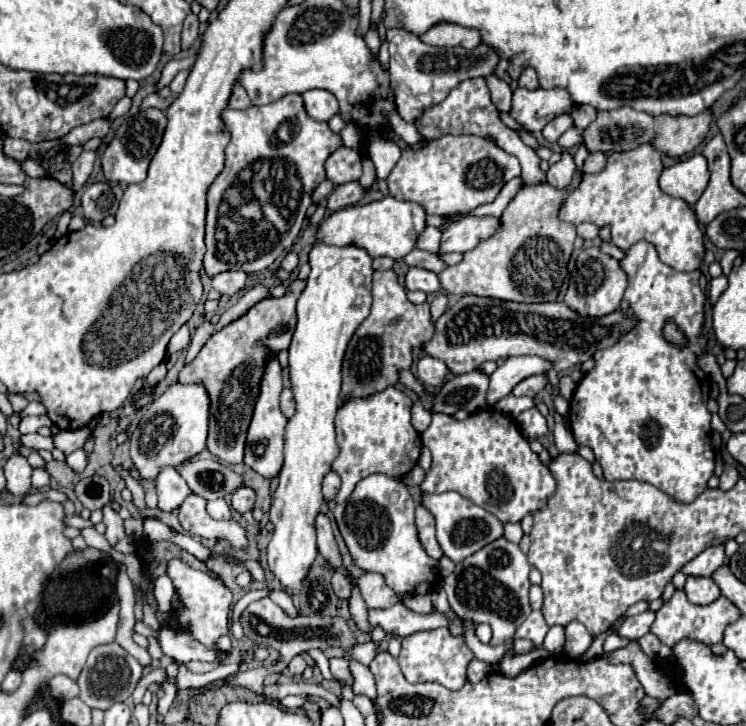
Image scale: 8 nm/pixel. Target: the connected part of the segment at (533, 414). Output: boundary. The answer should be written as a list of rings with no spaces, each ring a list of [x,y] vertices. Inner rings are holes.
[[[529,408],[529,410],[521,412],[515,418],[515,422],[517,422],[519,430],[523,432],[523,436],[529,440],[535,440],[547,432],[547,420],[537,408]]]

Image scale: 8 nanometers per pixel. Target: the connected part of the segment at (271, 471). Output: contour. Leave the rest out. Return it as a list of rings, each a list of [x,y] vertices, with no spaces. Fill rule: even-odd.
[[[275,354],[269,356],[263,378],[261,378],[261,388],[259,388],[259,398],[255,402],[253,418],[249,424],[247,432],[247,444],[245,444],[245,464],[259,472],[265,478],[273,478],[283,464],[283,430],[287,426],[287,418],[283,416],[279,408],[279,394],[283,390],[283,376],[281,376],[281,366]]]

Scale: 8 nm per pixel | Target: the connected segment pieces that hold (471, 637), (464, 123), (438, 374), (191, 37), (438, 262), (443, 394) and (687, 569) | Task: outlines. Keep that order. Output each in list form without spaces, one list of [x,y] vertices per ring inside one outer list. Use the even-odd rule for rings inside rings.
[[[465,622],[465,642],[469,646],[469,650],[475,654],[475,658],[489,662],[489,664],[497,664],[501,660],[503,654],[511,654],[513,650],[513,639],[508,640],[505,644],[493,647],[487,644],[481,644],[475,636],[475,626],[471,622]]]
[[[469,78],[469,80],[463,80],[457,88],[453,88],[449,92],[449,96],[441,102],[441,104],[435,104],[435,106],[429,106],[421,112],[421,116],[415,120],[415,126],[419,130],[419,134],[425,138],[425,140],[435,140],[435,138],[441,138],[441,136],[447,136],[447,134],[475,134],[479,138],[489,138],[489,140],[495,140],[495,144],[503,150],[507,150],[509,154],[515,154],[523,166],[523,174],[521,174],[521,180],[525,186],[537,186],[539,182],[547,182],[545,178],[545,172],[539,168],[541,164],[541,158],[537,156],[537,152],[529,146],[525,146],[519,138],[517,132],[513,132],[511,128],[507,128],[501,118],[499,118],[499,110],[495,108],[495,104],[491,102],[491,92],[487,88],[487,82],[485,78]]]
[[[423,356],[417,364],[417,378],[427,386],[441,386],[449,374],[451,370],[447,370],[447,364],[431,356]]]
[[[189,14],[183,24],[183,36],[181,36],[181,48],[189,48],[199,36],[199,18],[197,14]]]
[[[411,250],[405,258],[405,264],[407,266],[417,266],[417,268],[425,268],[425,270],[431,270],[431,272],[435,272],[435,274],[439,274],[447,264],[439,258],[439,256],[435,256],[435,254],[431,254],[431,252],[425,252],[425,250]]]
[[[477,370],[453,376],[443,384],[441,392],[435,394],[433,412],[451,416],[459,408],[463,408],[469,414],[475,414],[487,406],[487,386],[489,376]]]
[[[709,546],[703,550],[703,554],[695,556],[687,566],[683,566],[683,572],[687,576],[711,576],[725,560],[725,546]]]

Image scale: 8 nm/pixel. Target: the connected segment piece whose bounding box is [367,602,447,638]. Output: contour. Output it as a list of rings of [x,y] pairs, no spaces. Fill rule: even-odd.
[[[401,602],[387,608],[387,610],[367,610],[369,614],[369,624],[371,626],[381,626],[387,634],[405,638],[409,634],[415,634],[419,630],[429,630],[429,628],[441,628],[447,626],[447,618],[431,612],[427,616],[415,614],[413,610],[405,608]]]

